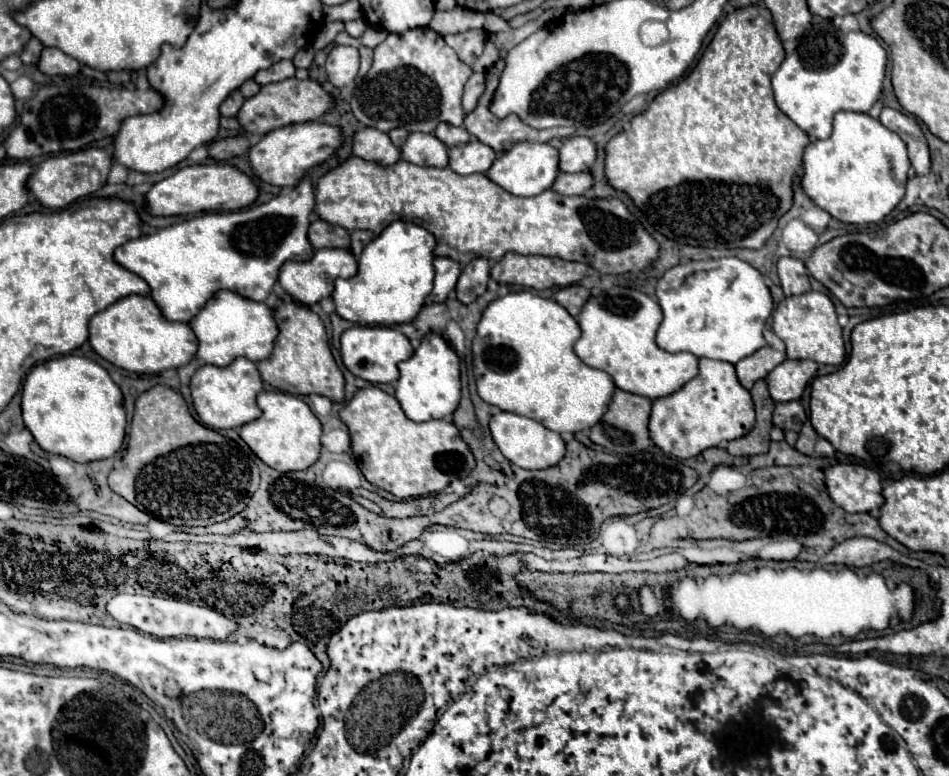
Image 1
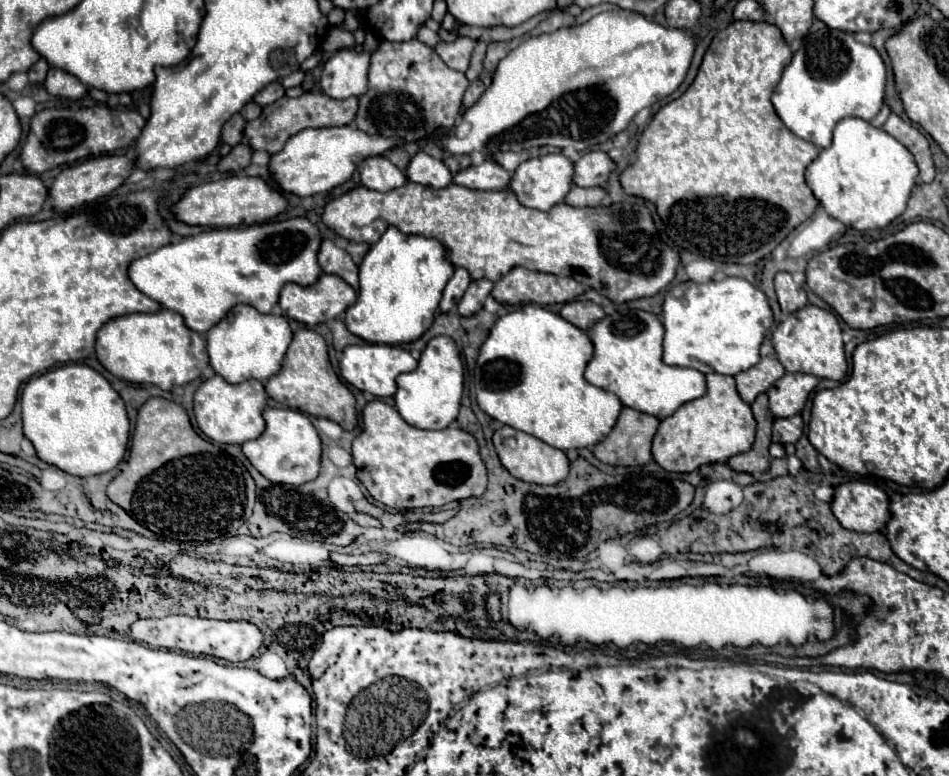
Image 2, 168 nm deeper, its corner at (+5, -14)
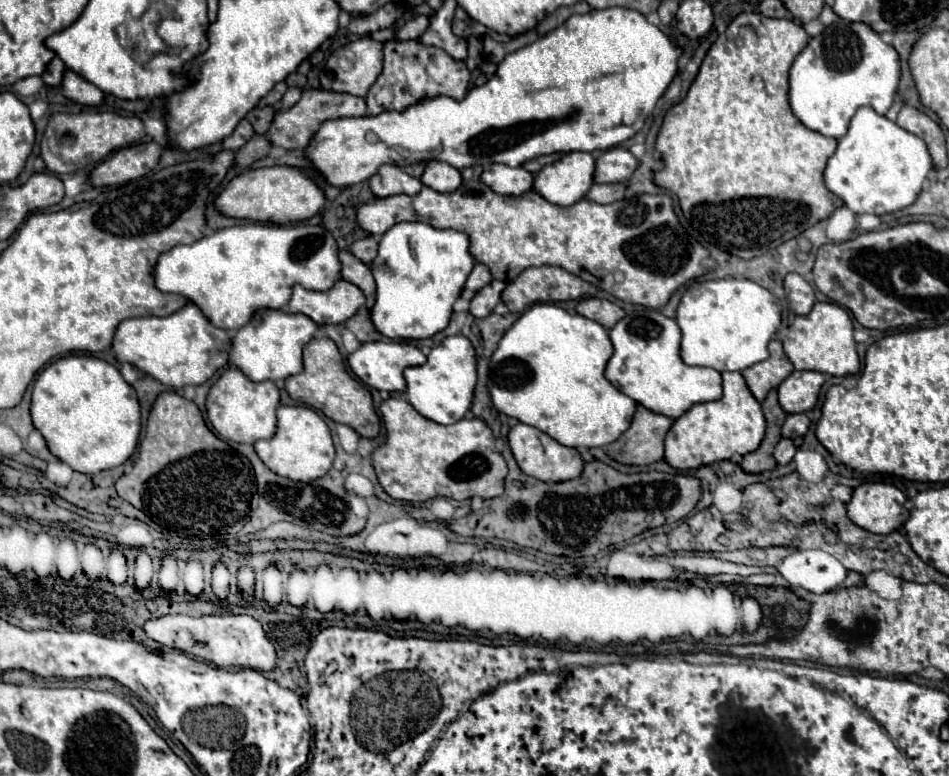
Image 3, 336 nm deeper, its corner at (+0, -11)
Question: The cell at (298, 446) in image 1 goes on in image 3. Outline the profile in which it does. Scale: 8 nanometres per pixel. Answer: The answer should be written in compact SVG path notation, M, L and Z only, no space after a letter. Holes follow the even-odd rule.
M281 405L277 409L277 433L267 441L257 441L253 447L259 459L273 473L289 477L293 481L313 481L323 477L331 469L335 457L327 423L313 409L301 405Z

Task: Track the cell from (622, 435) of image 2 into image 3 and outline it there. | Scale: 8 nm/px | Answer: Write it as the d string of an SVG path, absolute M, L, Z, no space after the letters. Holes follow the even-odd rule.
M637 405L631 427L617 441L607 445L605 453L625 465L651 465L663 459L663 439L671 423L671 417Z

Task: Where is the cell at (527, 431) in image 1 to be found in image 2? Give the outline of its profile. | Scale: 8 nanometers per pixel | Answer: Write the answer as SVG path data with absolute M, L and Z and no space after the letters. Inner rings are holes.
M502 426L500 430L494 432L494 448L498 452L500 462L504 464L504 468L518 480L522 482L532 482L532 484L558 484L560 480L566 478L566 474L570 472L570 460L566 458L566 454L558 448L552 448L550 444L538 440L536 436L530 436L526 432L518 432L510 426Z

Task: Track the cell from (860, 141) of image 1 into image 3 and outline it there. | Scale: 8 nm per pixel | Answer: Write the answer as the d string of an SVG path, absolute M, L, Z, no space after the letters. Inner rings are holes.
M861 107L861 109L857 109L857 113L851 119L847 135L837 141L837 151L827 161L823 181L825 181L825 187L831 193L835 193L837 197L841 197L845 207L849 207L853 213L887 215L887 213L895 213L895 211L905 209L915 203L915 199L923 187L923 181L927 179L927 173L931 169L933 169L933 163L931 163L931 157L929 157L929 151L927 151L927 145L923 143L923 139L901 129L897 123L889 121L887 117L877 115L873 109Z

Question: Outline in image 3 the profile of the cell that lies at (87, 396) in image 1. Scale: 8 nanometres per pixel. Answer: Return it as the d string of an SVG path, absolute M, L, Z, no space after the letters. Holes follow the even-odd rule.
M73 353L69 357L61 357L37 375L33 385L31 419L35 429L45 437L49 451L57 459L67 463L73 471L89 475L125 463L133 455L141 431L139 401L133 387L125 383L121 373L113 365L89 354Z

